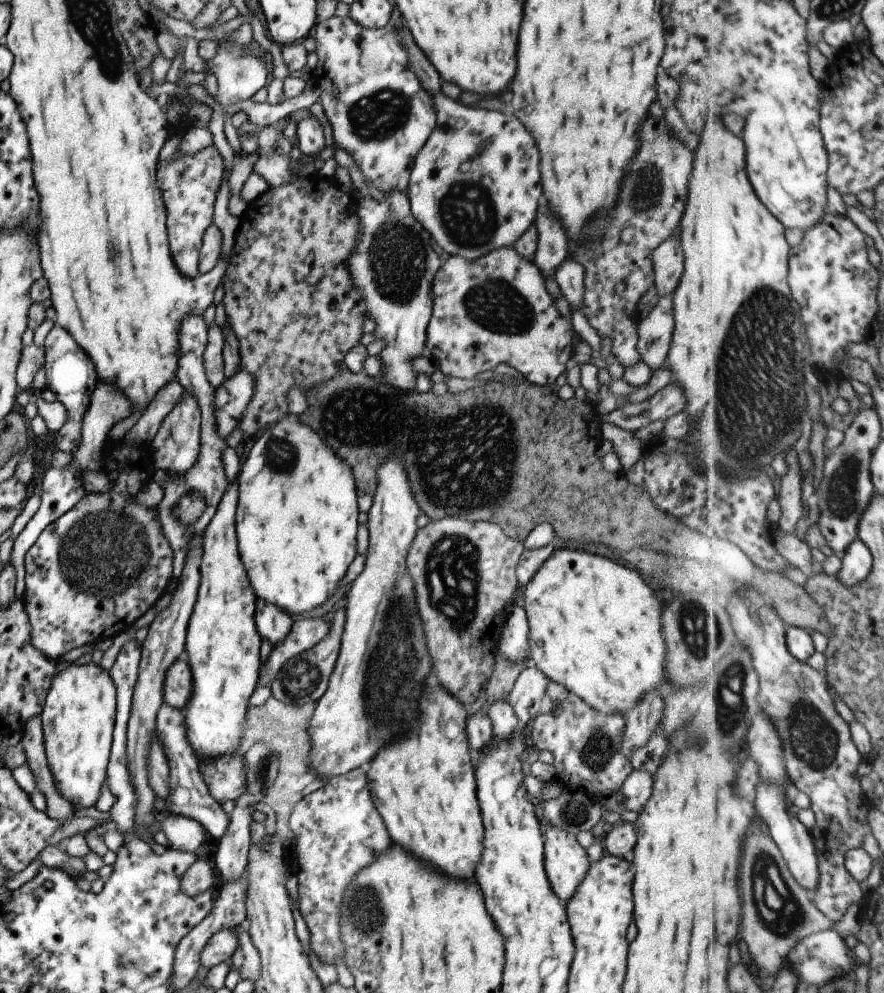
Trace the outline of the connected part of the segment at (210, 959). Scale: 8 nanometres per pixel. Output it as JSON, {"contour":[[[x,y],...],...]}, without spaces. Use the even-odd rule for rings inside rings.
{"contour":[[[222,929],[206,943],[200,955],[202,966],[207,969],[223,962],[230,962],[238,946],[238,935],[232,929]]]}

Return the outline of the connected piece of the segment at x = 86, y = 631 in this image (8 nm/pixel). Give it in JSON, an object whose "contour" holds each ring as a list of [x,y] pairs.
{"contour":[[[103,451],[101,464],[104,466],[102,470],[108,475],[108,478],[113,483],[113,487],[109,491],[84,493],[84,496],[75,506],[68,509],[62,516],[60,516],[60,518],[51,522],[42,531],[42,534],[36,539],[35,544],[26,551],[23,560],[25,564],[25,594],[22,598],[24,599],[25,609],[29,616],[29,623],[31,624],[31,643],[40,650],[44,656],[57,662],[60,662],[64,654],[70,652],[73,648],[80,648],[80,646],[86,646],[86,644],[97,644],[105,638],[110,638],[111,636],[116,637],[118,634],[127,631],[136,623],[138,618],[140,618],[147,610],[150,610],[155,602],[166,593],[169,582],[173,578],[173,550],[170,546],[169,540],[165,537],[165,534],[161,529],[161,522],[158,519],[157,508],[146,507],[140,505],[136,501],[136,495],[142,490],[143,486],[152,482],[154,478],[153,472],[156,468],[154,468],[152,462],[150,462],[148,458],[133,467],[122,468],[116,460],[110,458],[110,456]]]}

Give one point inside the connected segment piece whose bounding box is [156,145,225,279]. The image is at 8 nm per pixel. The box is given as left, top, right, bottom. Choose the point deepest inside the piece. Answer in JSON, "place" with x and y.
{"place":[189,184]}

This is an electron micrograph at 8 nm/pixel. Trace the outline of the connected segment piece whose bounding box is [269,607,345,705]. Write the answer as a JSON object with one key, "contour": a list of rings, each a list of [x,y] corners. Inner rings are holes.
{"contour":[[[338,608],[332,620],[329,633],[314,648],[300,653],[292,660],[286,661],[282,670],[270,682],[269,687],[271,694],[278,700],[286,704],[303,705],[309,702],[316,703],[326,692],[329,685],[329,678],[334,670],[335,662],[341,647],[341,638],[345,627],[345,608]]]}

